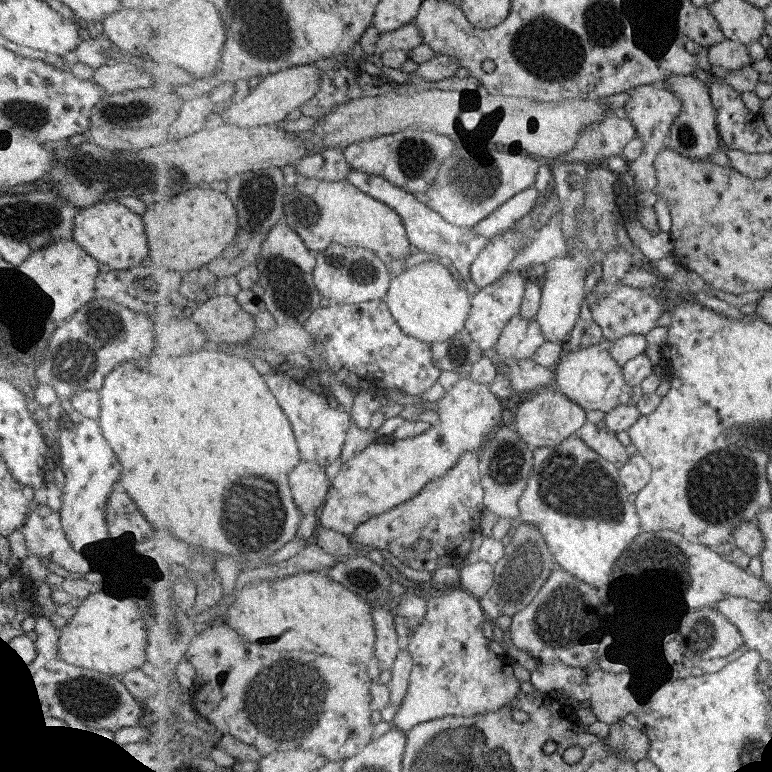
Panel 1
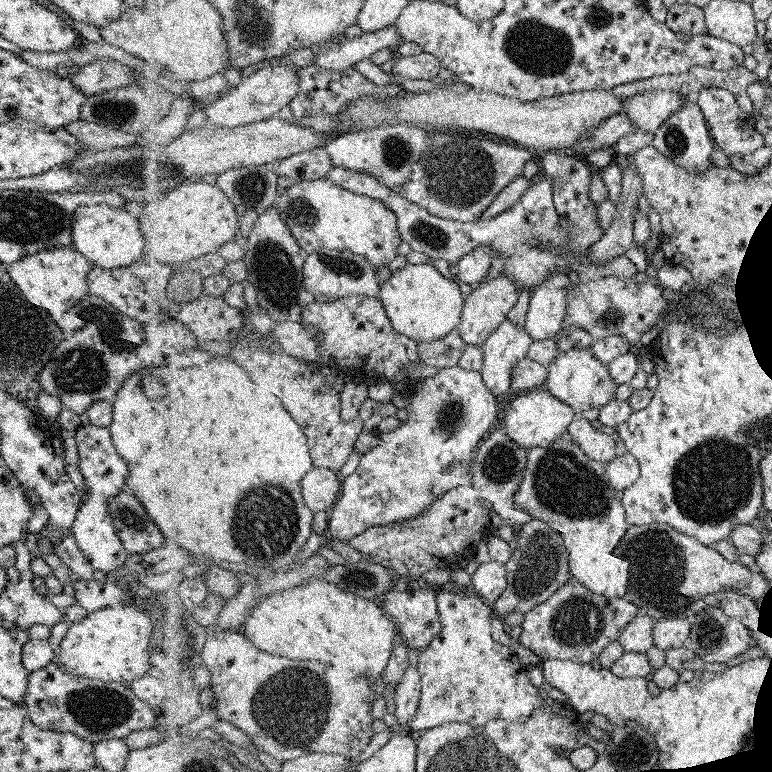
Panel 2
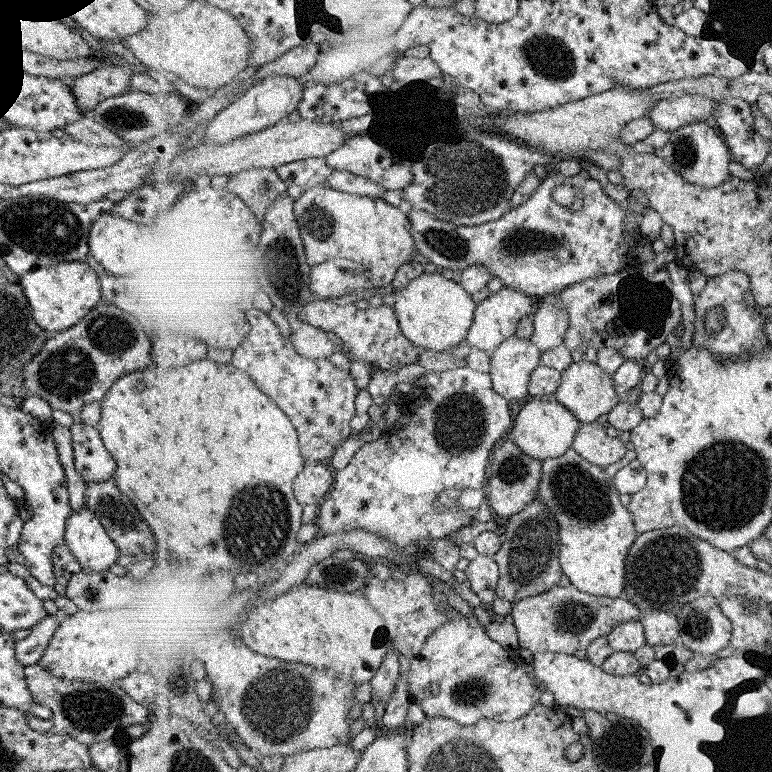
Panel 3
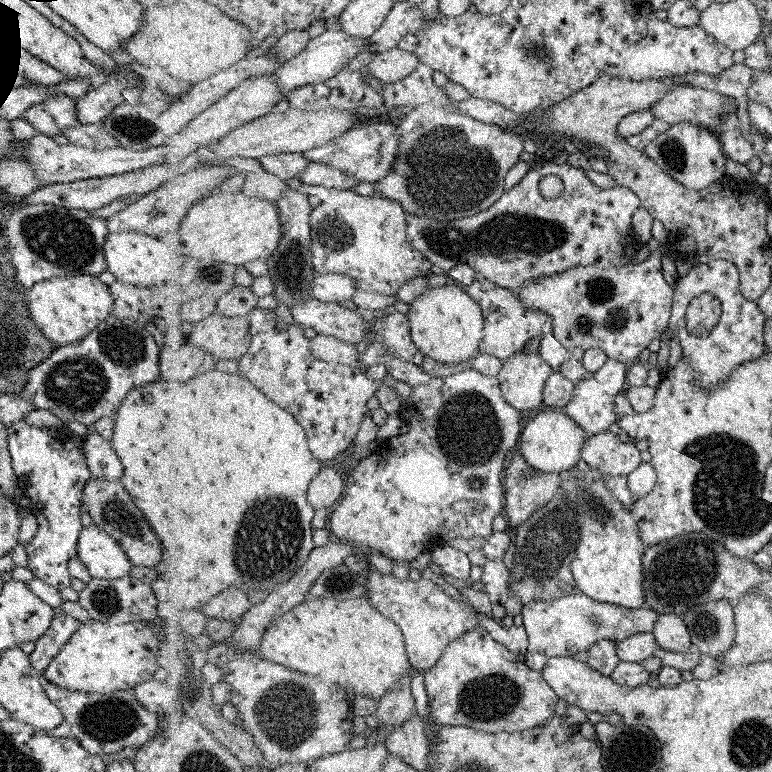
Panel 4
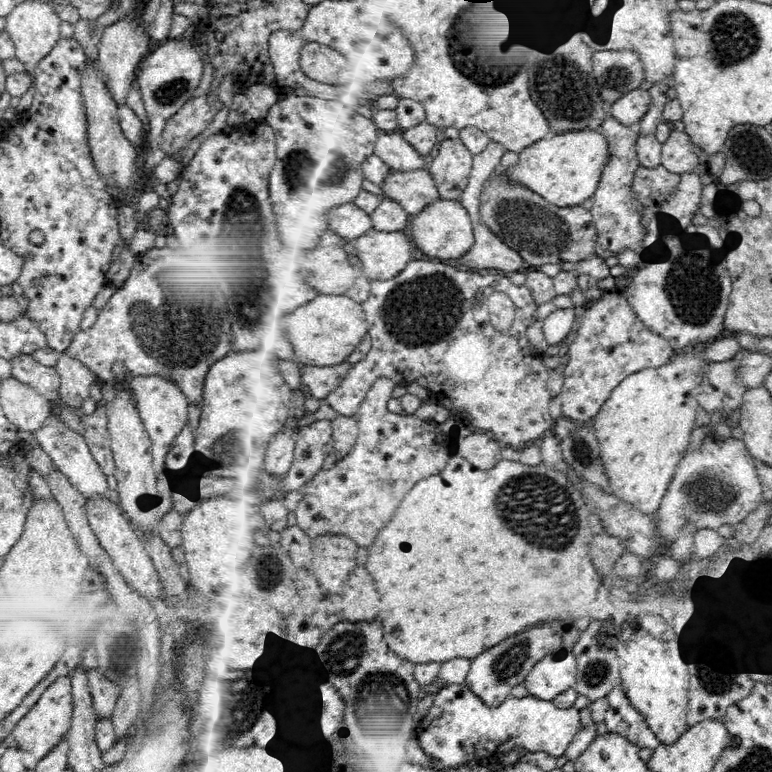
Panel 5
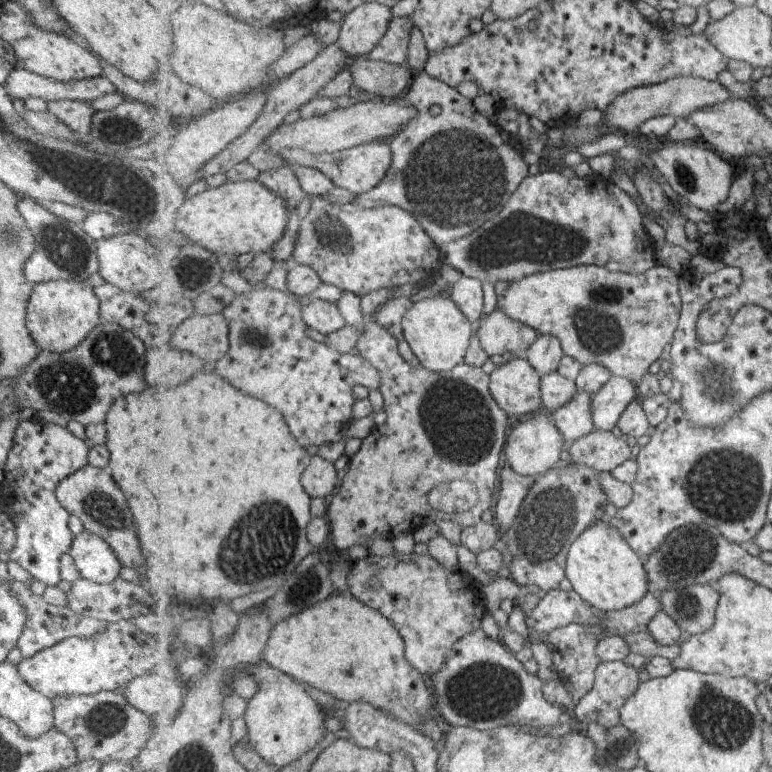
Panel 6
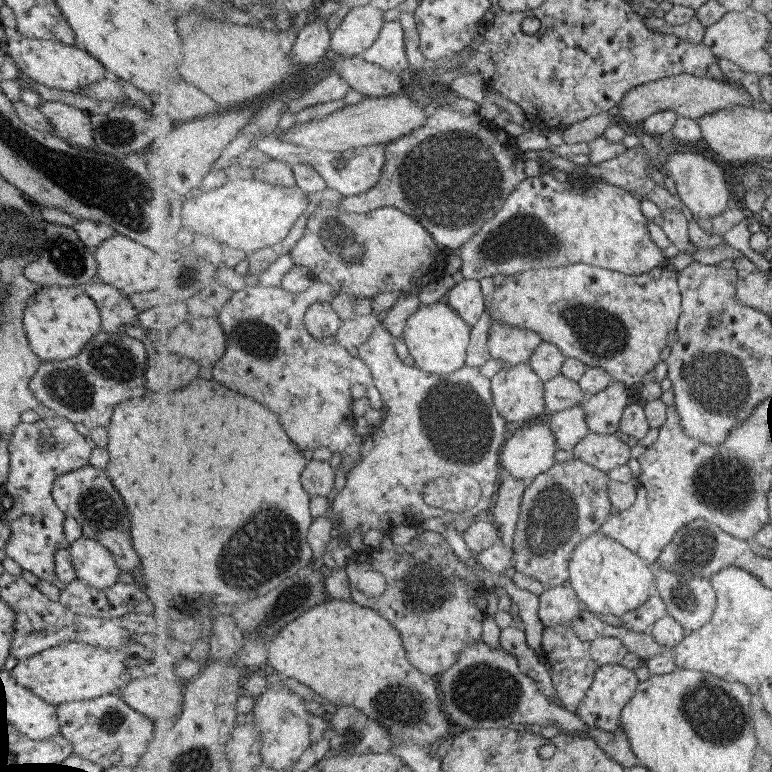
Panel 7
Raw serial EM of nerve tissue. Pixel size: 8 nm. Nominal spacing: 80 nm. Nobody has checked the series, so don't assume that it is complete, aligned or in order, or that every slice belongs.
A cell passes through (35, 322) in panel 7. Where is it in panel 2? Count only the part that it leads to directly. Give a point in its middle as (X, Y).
(52, 281)

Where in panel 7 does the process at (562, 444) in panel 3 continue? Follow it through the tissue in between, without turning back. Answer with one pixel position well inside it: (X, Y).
(532, 451)

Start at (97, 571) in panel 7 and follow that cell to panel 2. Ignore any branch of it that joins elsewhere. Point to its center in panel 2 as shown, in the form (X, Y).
(102, 471)

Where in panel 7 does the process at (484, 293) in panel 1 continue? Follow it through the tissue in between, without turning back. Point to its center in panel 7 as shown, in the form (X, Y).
(517, 347)

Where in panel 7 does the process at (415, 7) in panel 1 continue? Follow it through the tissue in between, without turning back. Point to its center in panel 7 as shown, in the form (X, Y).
(362, 28)

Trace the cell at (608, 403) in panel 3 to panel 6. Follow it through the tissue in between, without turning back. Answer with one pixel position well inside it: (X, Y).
(575, 421)

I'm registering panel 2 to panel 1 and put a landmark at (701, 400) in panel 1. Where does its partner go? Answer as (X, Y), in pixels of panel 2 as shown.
(691, 395)

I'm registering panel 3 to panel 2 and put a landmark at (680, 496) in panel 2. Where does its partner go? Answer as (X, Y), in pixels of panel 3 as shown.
(690, 501)

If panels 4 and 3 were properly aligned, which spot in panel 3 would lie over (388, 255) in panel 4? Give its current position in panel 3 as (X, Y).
(377, 248)

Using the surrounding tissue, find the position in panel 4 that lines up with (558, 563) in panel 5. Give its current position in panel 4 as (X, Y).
(217, 565)

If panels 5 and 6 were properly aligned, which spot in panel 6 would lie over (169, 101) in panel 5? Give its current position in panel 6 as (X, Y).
(674, 168)

